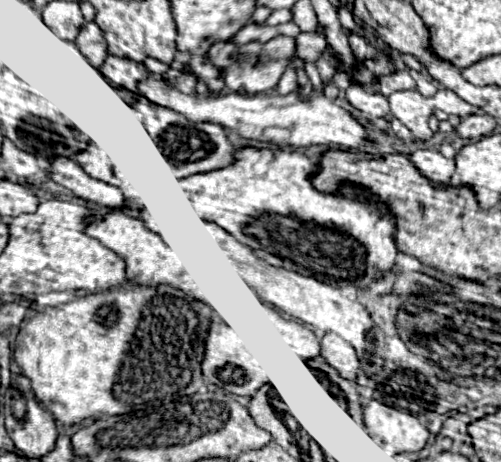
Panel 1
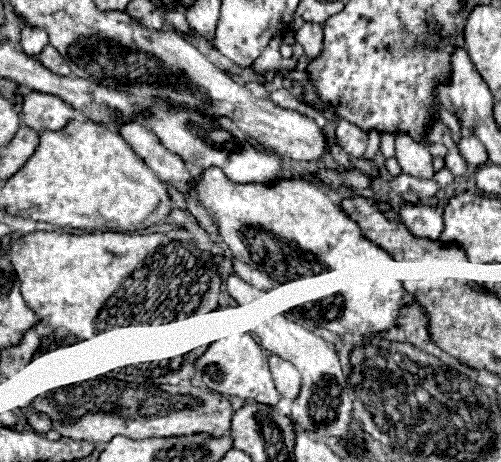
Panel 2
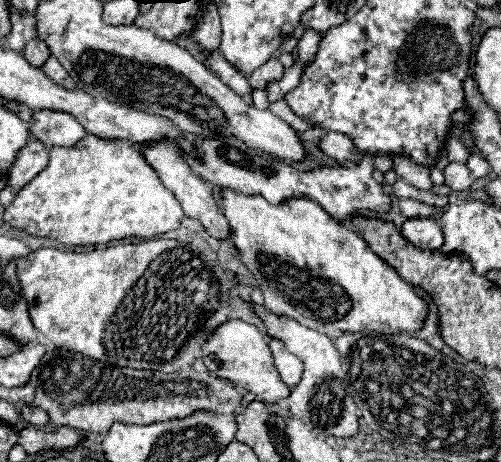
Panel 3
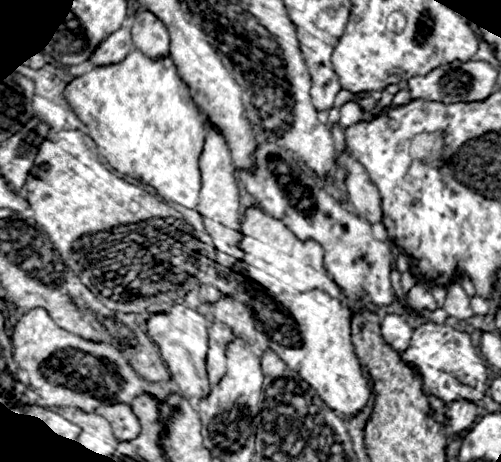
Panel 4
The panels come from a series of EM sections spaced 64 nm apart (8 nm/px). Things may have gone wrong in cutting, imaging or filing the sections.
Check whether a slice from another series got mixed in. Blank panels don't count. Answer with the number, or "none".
none

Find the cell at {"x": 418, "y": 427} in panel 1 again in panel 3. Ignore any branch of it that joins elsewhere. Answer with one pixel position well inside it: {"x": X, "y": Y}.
{"x": 316, "y": 460}

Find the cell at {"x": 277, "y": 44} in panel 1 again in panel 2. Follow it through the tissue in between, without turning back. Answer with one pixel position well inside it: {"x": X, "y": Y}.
{"x": 270, "y": 60}

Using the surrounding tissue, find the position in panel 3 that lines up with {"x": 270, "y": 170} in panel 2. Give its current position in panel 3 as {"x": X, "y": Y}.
{"x": 269, "y": 180}

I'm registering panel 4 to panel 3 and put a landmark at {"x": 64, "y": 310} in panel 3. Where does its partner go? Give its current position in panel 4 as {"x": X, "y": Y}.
{"x": 55, "y": 196}

